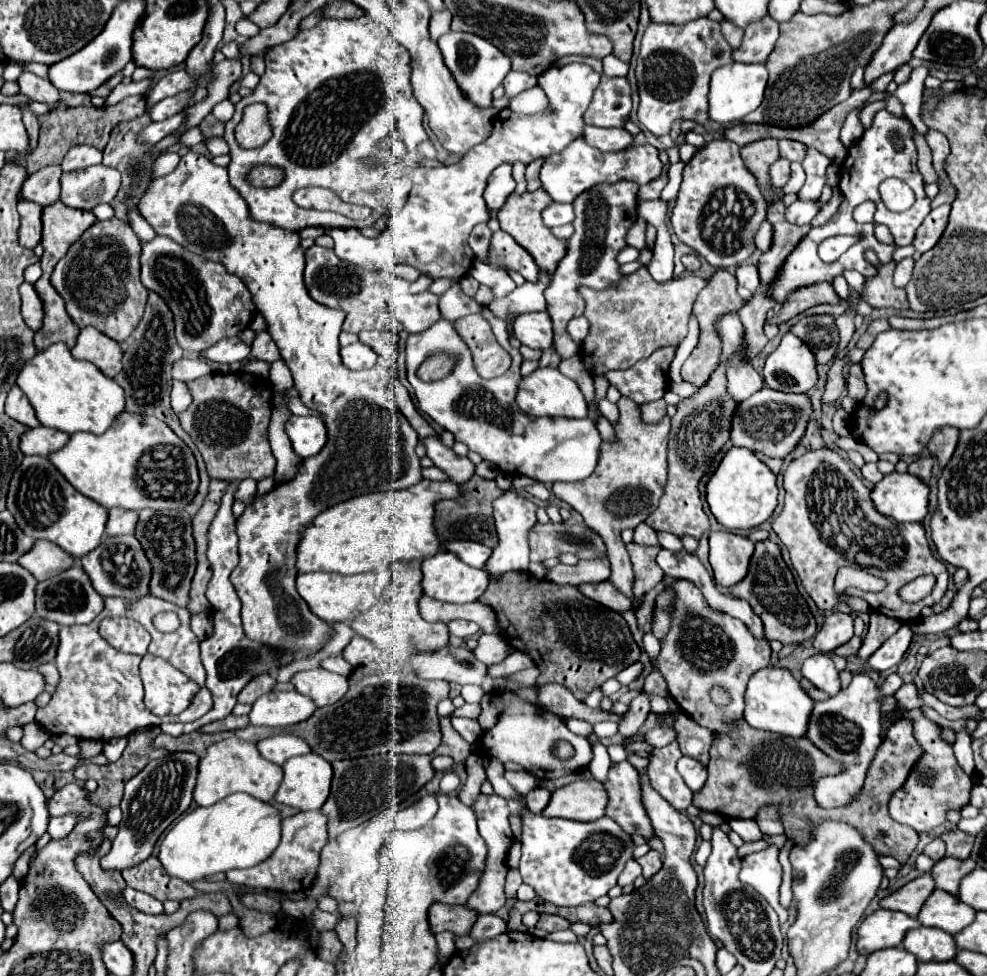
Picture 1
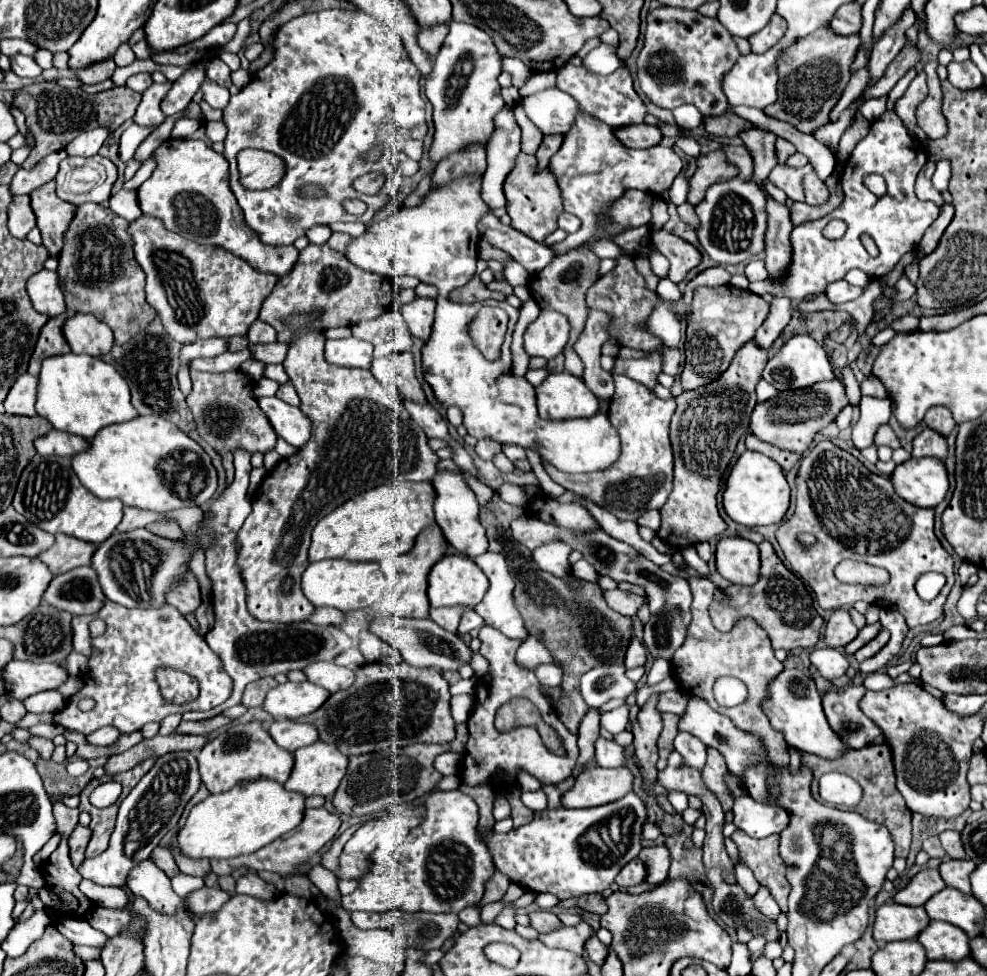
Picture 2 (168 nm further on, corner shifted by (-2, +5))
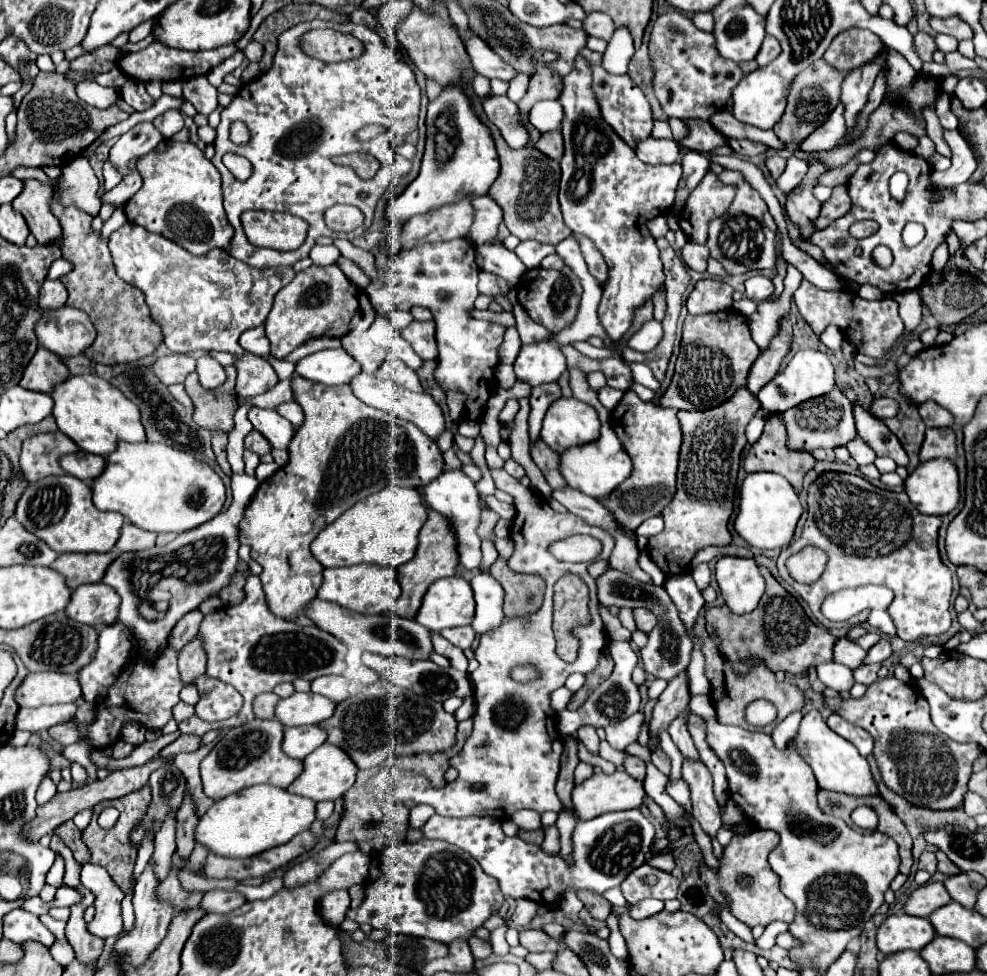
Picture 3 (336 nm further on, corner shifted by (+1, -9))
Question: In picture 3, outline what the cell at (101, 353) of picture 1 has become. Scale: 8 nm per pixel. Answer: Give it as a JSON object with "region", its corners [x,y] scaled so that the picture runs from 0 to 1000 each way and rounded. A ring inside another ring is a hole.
{"region":[[[66,313],[56,319],[44,319],[44,327],[35,331],[35,343],[40,356],[60,366],[72,366],[84,364],[96,349],[96,335],[84,319]]]}

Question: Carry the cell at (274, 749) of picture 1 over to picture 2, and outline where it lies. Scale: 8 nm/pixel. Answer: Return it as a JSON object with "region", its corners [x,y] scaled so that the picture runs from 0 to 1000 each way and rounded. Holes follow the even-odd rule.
{"region":[[[292,737],[278,739],[272,745],[272,751],[280,759],[282,765],[286,765],[286,767],[290,767],[294,772],[322,759],[322,749],[320,749],[318,743],[314,743],[314,741],[298,741],[298,739],[292,739]]]}

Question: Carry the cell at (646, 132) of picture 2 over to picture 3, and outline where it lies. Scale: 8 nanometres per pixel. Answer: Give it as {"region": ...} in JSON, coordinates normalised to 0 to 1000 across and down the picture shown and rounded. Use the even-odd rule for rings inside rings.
{"region":[[[653,142],[643,151],[643,157],[649,165],[658,169],[670,169],[670,167],[686,167],[690,153],[688,147],[682,142]]]}

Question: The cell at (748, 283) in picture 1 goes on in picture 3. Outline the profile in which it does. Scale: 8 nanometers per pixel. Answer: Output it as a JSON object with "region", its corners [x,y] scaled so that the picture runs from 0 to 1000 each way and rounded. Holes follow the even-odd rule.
{"region":[[[765,282],[765,284],[759,284],[755,288],[755,302],[767,310],[775,308],[775,306],[781,306],[783,304],[783,298],[785,298],[785,292],[779,284],[773,284],[773,282]]]}

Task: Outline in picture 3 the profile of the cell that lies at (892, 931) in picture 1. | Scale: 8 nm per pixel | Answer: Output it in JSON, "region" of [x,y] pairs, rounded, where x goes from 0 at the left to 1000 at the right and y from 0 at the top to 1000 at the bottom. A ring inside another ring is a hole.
{"region":[[[919,935],[901,938],[889,954],[891,972],[925,972],[933,974],[939,966],[947,962],[945,948],[937,940],[925,940]]]}

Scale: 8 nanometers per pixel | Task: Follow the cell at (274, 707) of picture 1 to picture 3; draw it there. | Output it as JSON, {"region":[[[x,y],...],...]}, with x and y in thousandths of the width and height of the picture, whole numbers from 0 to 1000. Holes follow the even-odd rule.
{"region":[[[297,710],[291,716],[285,716],[279,728],[279,735],[289,745],[325,741],[337,733],[337,718],[319,712],[319,710]]]}

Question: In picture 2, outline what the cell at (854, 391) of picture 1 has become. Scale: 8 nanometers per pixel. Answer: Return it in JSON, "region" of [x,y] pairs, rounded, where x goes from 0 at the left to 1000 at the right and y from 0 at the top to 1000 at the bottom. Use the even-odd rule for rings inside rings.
{"region":[[[877,384],[877,388],[871,392],[873,405],[883,405],[883,407],[898,407],[898,399],[894,397],[892,388],[888,384]]]}

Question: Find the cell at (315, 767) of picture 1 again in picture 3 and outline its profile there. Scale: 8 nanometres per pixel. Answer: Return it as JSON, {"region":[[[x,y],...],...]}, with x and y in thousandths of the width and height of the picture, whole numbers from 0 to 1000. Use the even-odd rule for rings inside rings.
{"region":[[[327,761],[317,772],[313,772],[307,778],[307,784],[309,784],[307,792],[291,806],[291,810],[305,815],[305,817],[313,817],[317,821],[339,821],[348,817],[352,808],[360,802],[360,794],[364,790],[360,782],[356,780],[356,776],[345,765],[339,765],[335,761]]]}

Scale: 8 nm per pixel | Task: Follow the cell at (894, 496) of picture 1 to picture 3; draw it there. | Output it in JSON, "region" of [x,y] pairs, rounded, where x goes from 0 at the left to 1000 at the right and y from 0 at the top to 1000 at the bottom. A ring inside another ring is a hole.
{"region":[[[943,470],[917,491],[923,515],[937,528],[959,528],[972,515],[972,485],[966,470]]]}

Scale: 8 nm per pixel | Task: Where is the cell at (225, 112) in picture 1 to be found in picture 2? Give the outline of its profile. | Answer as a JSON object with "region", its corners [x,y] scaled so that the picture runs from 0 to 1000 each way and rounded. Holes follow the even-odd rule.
{"region":[[[211,81],[205,85],[205,93],[207,93],[207,103],[211,103],[219,112],[227,112],[231,108],[231,103],[233,103],[231,91],[223,89],[223,87],[219,87],[219,85],[211,83]]]}

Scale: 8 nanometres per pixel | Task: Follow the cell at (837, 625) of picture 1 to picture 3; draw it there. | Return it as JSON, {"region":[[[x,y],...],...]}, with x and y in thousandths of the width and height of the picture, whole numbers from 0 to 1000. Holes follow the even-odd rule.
{"region":[[[852,653],[852,655],[848,657],[848,661],[846,661],[846,677],[852,679],[852,681],[858,681],[858,683],[862,683],[862,685],[872,683],[874,675],[878,673],[876,669],[878,669],[876,665],[872,665],[868,659],[862,659],[862,657],[856,655],[856,653]]]}

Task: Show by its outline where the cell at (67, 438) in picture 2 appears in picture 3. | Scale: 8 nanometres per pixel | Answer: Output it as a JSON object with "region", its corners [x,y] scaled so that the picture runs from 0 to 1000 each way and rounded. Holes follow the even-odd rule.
{"region":[[[86,462],[62,468],[62,478],[66,481],[66,485],[70,485],[70,487],[82,491],[82,493],[98,491],[104,485],[106,476],[108,476],[106,468],[92,466],[92,464],[86,464]]]}

